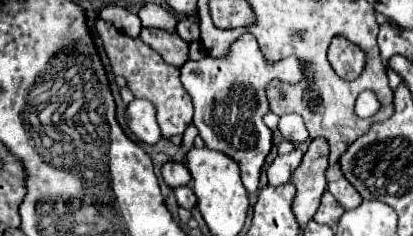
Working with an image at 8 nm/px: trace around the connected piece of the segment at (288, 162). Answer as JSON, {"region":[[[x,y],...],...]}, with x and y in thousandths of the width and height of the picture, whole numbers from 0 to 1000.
{"region":[[[712,631],[692,657],[673,657],[659,699],[649,708],[649,784],[688,784],[702,767],[702,742],[731,682],[731,640]]]}

